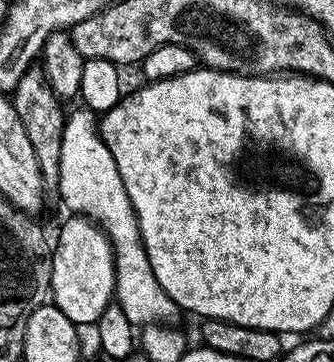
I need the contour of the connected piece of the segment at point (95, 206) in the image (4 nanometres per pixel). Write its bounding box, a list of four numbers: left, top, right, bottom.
[57,109,180,325]

